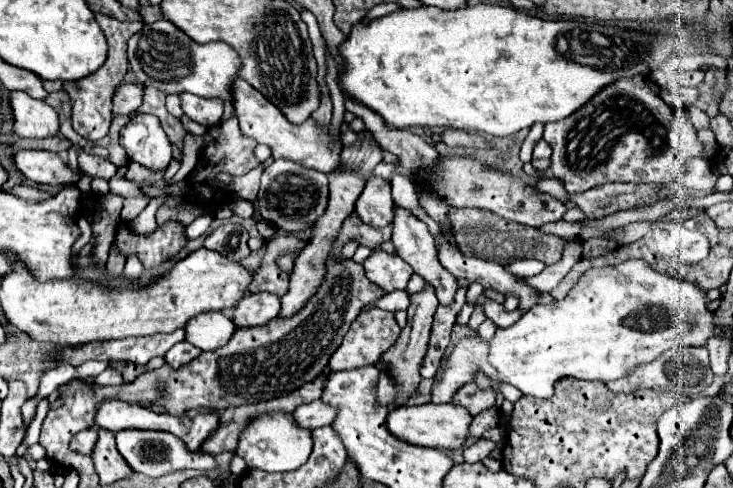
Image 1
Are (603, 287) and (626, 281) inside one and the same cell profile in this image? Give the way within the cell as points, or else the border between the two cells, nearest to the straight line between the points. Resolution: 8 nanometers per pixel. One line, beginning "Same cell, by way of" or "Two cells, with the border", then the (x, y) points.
Same cell, by way of (616, 291)

